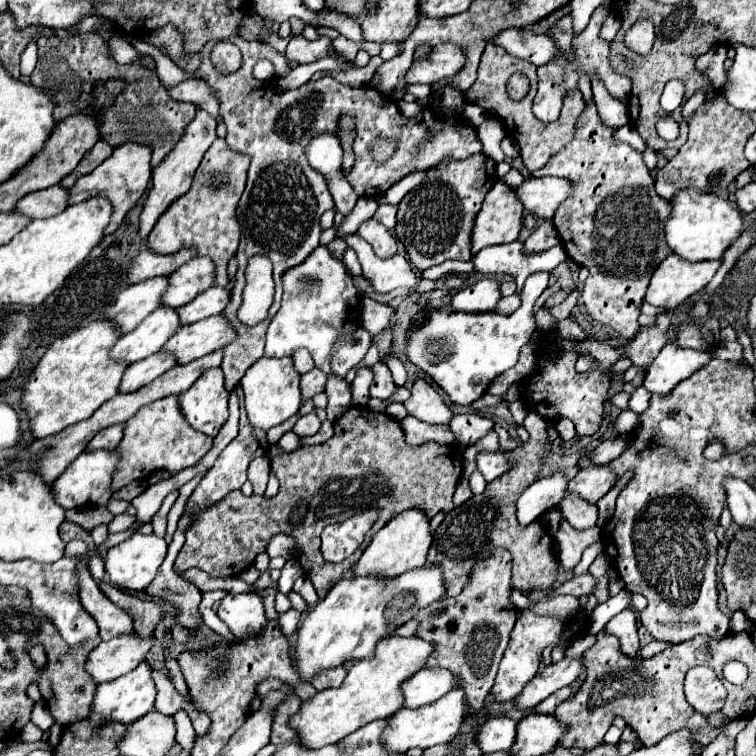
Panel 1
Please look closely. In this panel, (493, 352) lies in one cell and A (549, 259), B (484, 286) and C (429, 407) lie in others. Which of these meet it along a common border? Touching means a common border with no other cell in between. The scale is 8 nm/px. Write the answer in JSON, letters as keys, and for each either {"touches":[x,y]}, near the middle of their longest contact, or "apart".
{"A":{"touches":[529,275]},"B":{"touches":[469,311]},"C":{"touches":[430,381]}}

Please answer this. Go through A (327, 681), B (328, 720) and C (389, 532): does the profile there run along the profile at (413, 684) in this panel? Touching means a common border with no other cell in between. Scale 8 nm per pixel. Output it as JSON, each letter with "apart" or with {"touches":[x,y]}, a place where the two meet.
{"A":"apart","B":{"touches":[404,682]},"C":"apart"}

